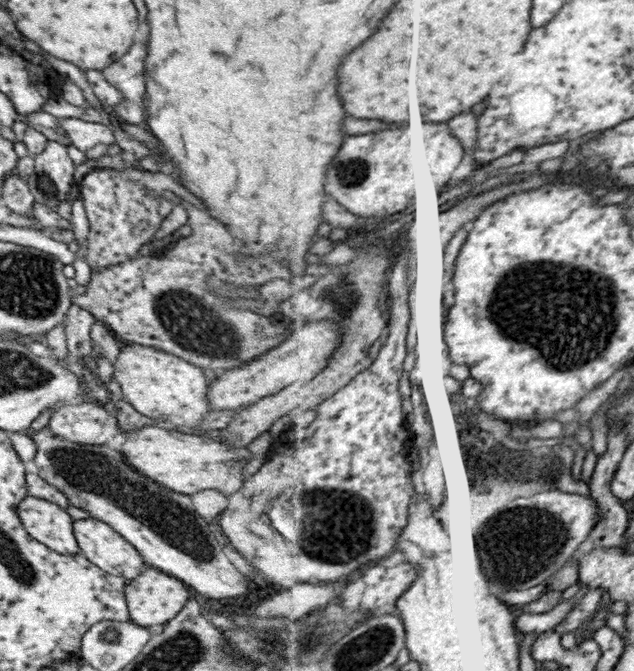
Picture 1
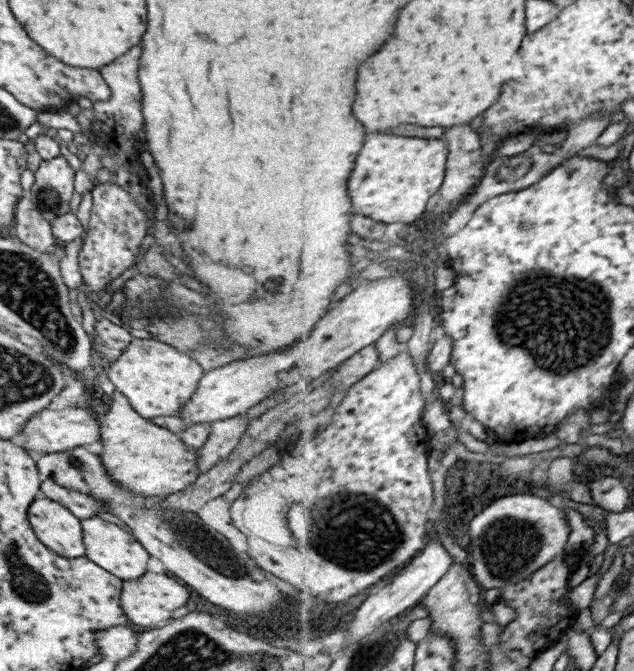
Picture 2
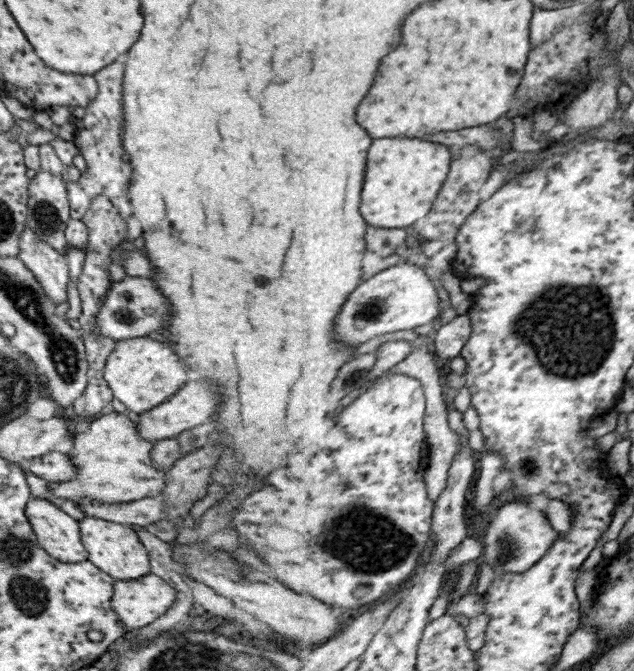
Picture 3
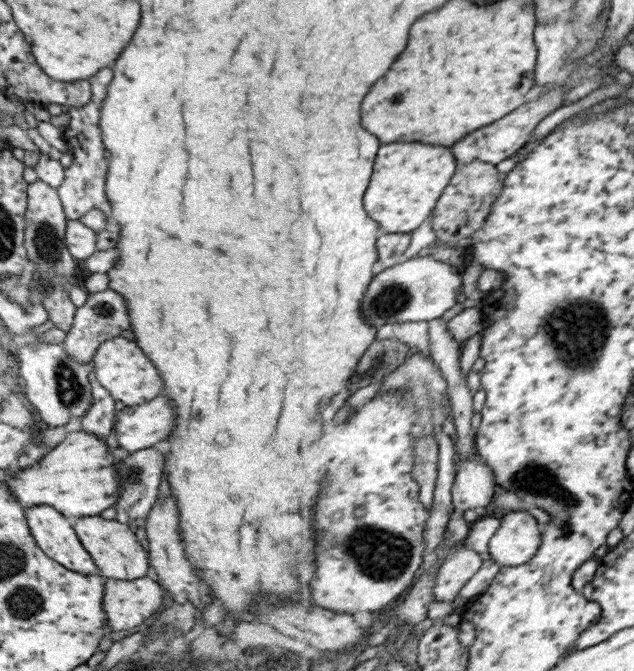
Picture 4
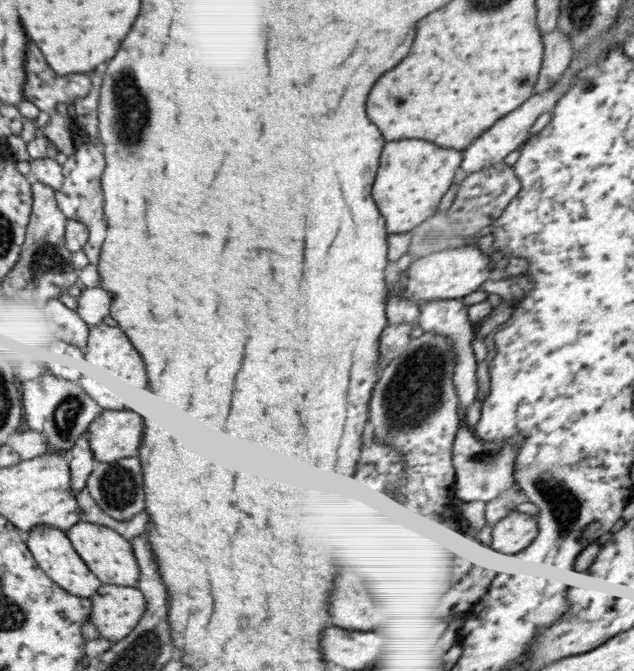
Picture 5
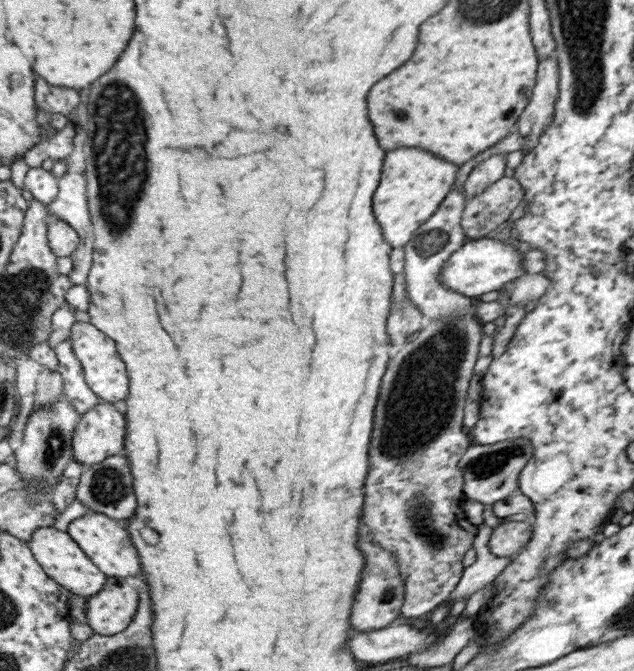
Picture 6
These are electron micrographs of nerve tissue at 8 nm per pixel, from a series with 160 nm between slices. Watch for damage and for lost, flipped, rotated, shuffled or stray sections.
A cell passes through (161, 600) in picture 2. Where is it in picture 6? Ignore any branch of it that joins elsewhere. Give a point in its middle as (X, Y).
(109, 612)

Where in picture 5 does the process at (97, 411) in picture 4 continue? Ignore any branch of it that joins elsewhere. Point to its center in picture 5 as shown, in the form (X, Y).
(80, 460)

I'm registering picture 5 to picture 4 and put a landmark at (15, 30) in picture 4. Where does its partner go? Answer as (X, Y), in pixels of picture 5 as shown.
(20, 19)

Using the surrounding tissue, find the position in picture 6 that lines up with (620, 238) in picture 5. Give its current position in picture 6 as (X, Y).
(617, 244)

